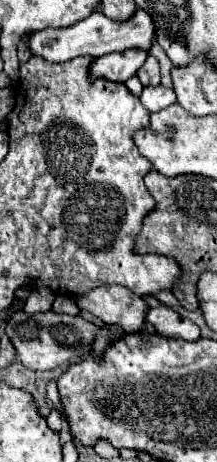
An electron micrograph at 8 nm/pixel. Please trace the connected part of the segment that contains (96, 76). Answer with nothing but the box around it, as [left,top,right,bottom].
[88,50,146,82]

